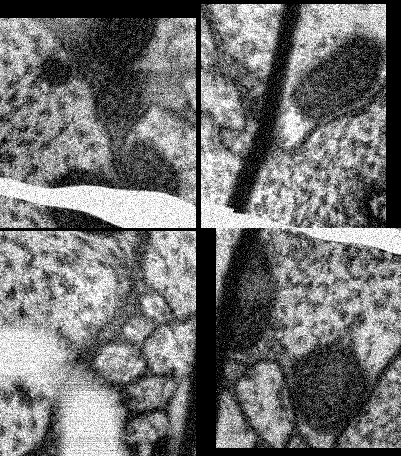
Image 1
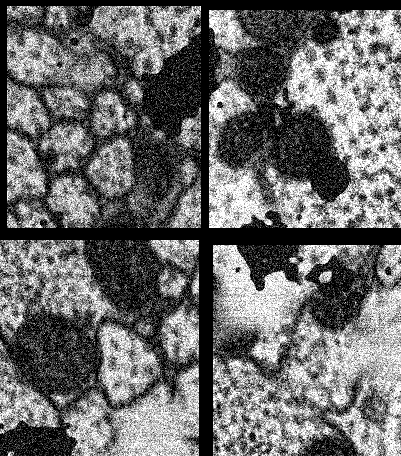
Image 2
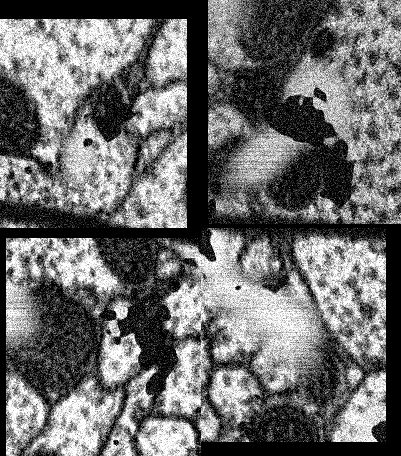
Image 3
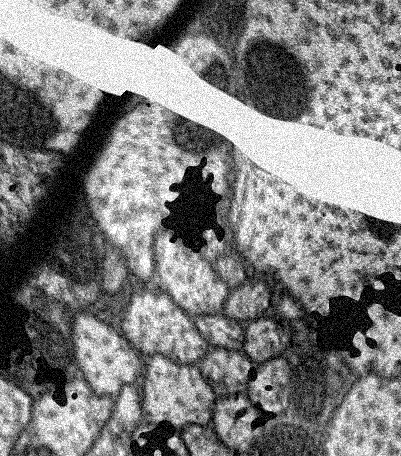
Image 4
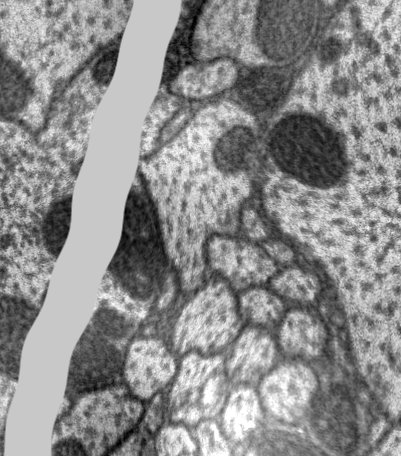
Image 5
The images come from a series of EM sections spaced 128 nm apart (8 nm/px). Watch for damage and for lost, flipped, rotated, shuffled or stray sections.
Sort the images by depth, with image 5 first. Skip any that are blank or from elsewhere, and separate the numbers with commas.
5, 4, 3, 2, 1

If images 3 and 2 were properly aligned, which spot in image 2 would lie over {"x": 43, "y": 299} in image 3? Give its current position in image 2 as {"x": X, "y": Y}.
{"x": 45, "y": 325}

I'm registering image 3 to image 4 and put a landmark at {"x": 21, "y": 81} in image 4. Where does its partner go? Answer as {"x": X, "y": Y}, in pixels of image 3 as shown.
{"x": 7, "y": 79}

